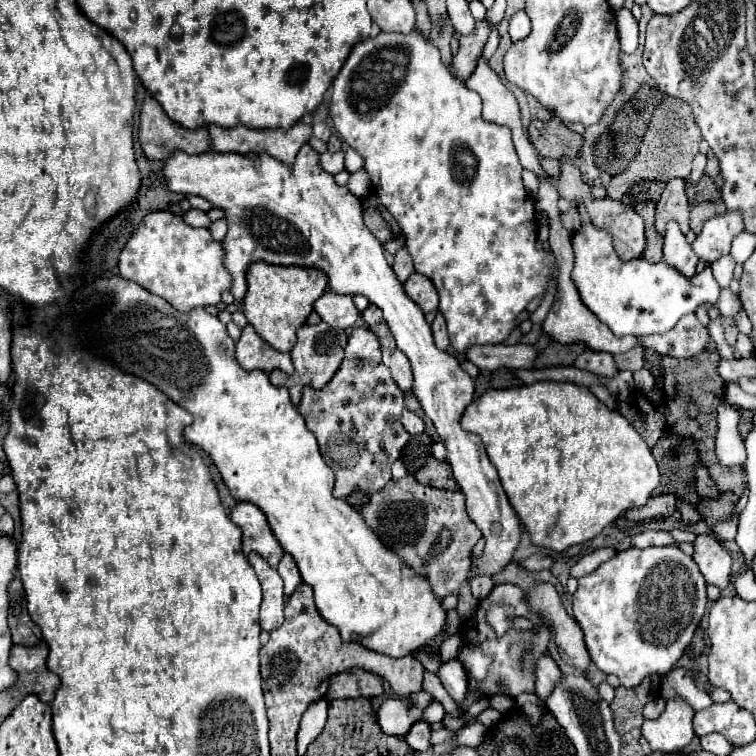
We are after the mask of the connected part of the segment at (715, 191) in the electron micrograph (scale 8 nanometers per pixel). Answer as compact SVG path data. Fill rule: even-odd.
M703 176L697 186L689 186L687 184L687 196L689 196L689 202L691 204L705 202L705 200L713 202L713 200L719 200L721 198L721 190L713 184L713 180L709 176Z

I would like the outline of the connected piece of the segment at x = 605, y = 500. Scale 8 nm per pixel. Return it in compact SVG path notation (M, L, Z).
M547 380L529 386L487 390L467 406L461 426L481 436L487 456L499 472L501 486L531 540L555 552L601 534L625 510L645 504L661 480L651 448L633 424L619 412L611 412L589 388L573 382Z

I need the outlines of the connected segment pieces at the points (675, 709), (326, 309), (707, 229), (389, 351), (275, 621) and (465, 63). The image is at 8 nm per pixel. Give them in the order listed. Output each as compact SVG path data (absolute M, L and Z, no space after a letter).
M683 700L667 702L665 712L655 720L643 722L643 738L649 742L651 752L681 752L695 738L691 720L693 710Z
M327 290L315 304L315 312L321 316L323 322L327 322L331 328L347 328L353 326L359 310L353 302L353 296L347 294L335 294Z
M727 212L725 216L707 220L691 248L699 256L699 260L703 260L709 266L721 256L729 254L733 238L741 232L743 232L741 216L737 216L737 212Z
M385 322L371 328L379 340L381 340L381 352L383 352L383 364L391 370L391 376L395 384L401 388L401 392L413 394L413 372L409 366L409 360L401 354L401 350L395 348L395 340L387 328Z
M251 552L249 556L251 566L257 572L257 578L263 586L263 602L261 602L261 628L271 632L283 624L283 608L285 608L285 594L283 594L283 580L275 568L265 564L265 560Z
M477 20L477 26L471 34L467 36L461 36L459 38L459 52L457 56L453 56L453 74L459 78L459 80L467 80L473 70L477 68L477 62L481 58L481 52L483 52L483 46L489 38L489 32L491 32L491 26L487 20Z

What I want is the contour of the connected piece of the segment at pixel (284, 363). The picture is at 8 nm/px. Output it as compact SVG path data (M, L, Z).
M247 324L237 340L237 362L243 370L263 370L271 372L275 368L283 370L285 374L293 374L293 364L289 354L273 350L255 330Z

